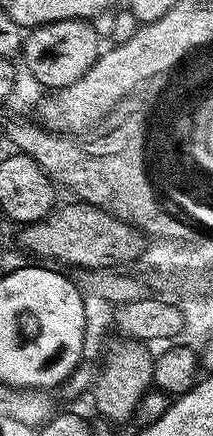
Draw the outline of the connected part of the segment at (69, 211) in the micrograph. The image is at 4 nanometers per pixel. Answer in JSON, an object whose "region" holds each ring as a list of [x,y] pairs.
{"region":[[[72,201],[70,205],[57,206],[43,219],[33,220],[23,224],[19,229],[18,243],[28,253],[44,257],[46,261],[60,261],[74,267],[82,267],[84,271],[106,271],[116,269],[118,265],[126,265],[138,261],[147,248],[147,238],[141,231],[129,223],[121,222],[119,218],[98,207],[91,207],[81,201]]]}

